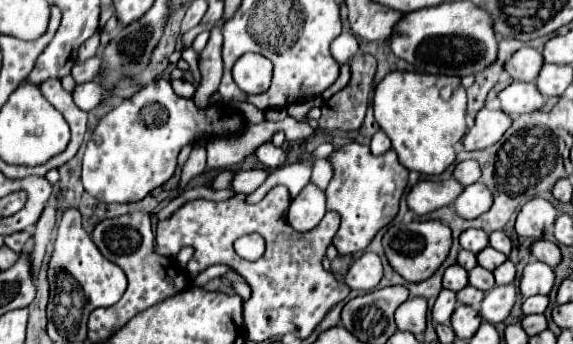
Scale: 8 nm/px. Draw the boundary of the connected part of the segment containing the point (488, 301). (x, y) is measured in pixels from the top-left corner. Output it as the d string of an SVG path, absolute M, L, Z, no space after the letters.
M495 285L491 291L485 293L485 299L481 303L481 315L489 323L503 323L517 299L517 287L515 285Z

